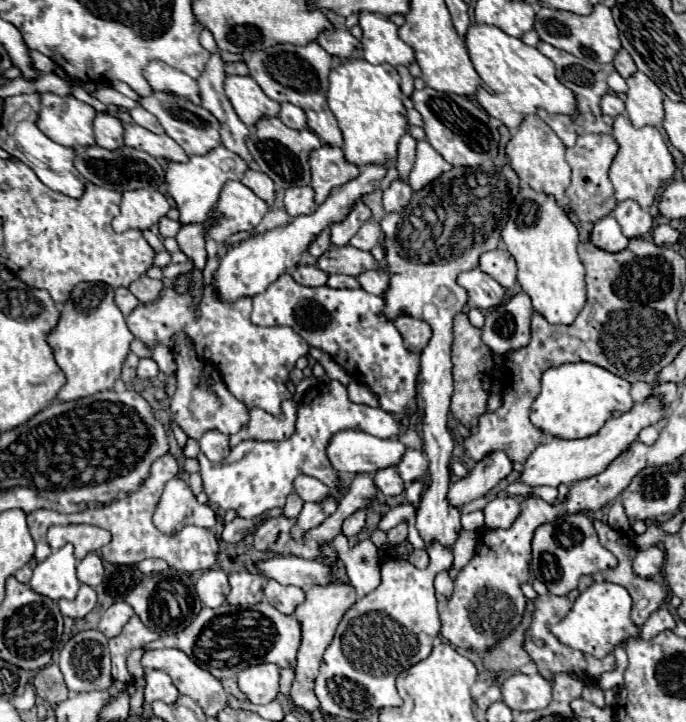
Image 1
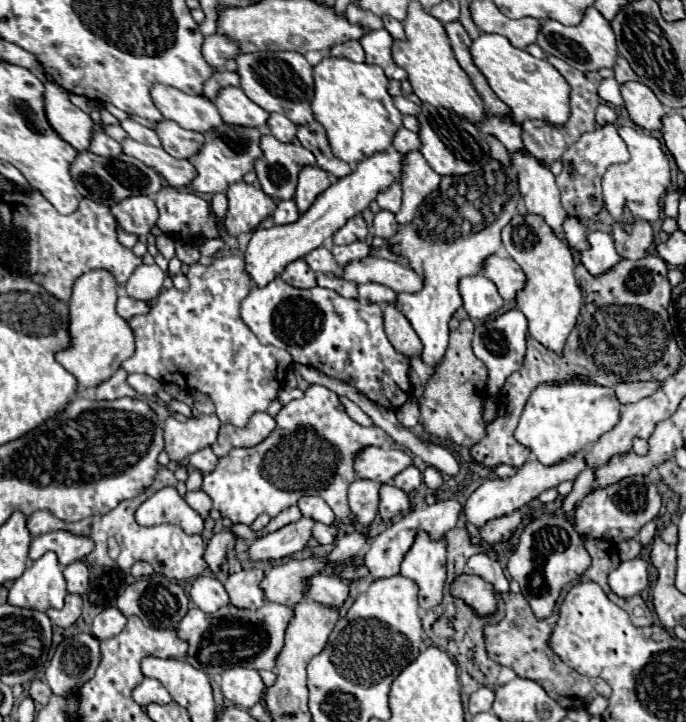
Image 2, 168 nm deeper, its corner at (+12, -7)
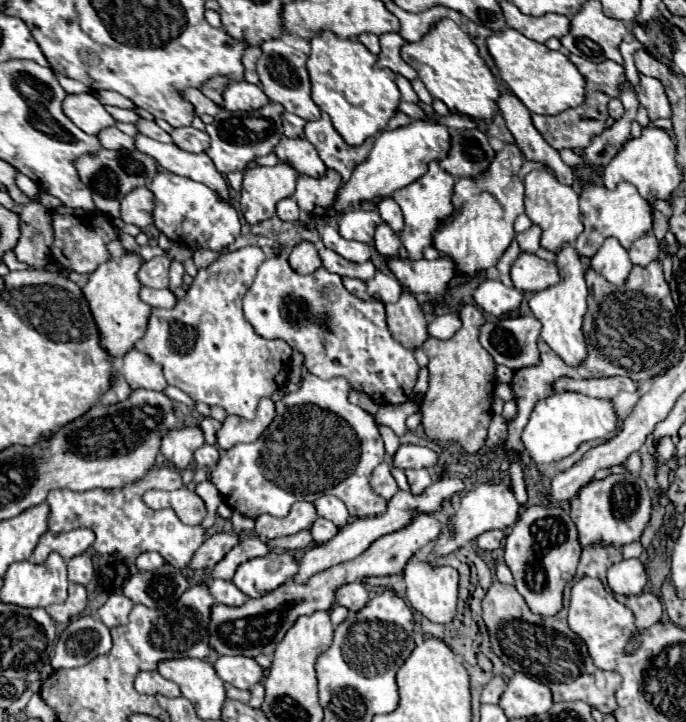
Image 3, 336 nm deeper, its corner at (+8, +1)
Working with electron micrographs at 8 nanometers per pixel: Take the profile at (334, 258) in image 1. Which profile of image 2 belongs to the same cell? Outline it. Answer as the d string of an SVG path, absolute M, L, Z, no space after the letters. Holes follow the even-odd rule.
M366 256L364 260L354 260L348 264L342 270L342 278L356 284L376 282L392 288L394 292L418 292L422 288L422 278L416 272L398 262L374 256Z

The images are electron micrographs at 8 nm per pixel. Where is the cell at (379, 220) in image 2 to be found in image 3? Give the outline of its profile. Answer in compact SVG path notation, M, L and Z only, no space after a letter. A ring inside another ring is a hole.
M380 224L380 226L376 228L374 248L376 248L376 252L382 256L382 260L386 262L386 260L398 256L398 250L400 250L400 238L398 238L398 234L392 232L390 226Z

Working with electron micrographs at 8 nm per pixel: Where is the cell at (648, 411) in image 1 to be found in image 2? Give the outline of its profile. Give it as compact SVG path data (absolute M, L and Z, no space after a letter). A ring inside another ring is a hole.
M574 454L568 460L560 460L560 462L552 464L552 466L544 466L538 460L528 460L524 466L518 468L518 472L512 478L506 478L506 480L490 478L478 490L474 490L474 494L466 500L466 506L464 506L466 518L474 526L482 528L484 522L488 522L488 520L492 520L496 516L504 516L504 514L510 514L510 512L514 512L518 508L524 508L530 500L538 498L544 490L558 488L558 484L562 484L566 480L572 482L586 468L588 468L588 464L584 464L582 454Z

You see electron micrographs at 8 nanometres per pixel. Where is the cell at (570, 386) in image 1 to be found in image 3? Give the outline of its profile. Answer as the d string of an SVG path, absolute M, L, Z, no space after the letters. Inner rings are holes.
M556 392L536 404L522 432L524 448L536 464L552 464L570 456L582 442L604 438L616 430L616 414L610 400L588 398L578 392Z

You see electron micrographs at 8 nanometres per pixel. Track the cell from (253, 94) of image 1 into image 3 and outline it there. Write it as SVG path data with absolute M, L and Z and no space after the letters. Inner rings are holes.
M230 82L228 88L224 90L224 108L226 110L242 110L242 112L250 112L256 108L262 108L268 104L266 94L250 84L250 82Z

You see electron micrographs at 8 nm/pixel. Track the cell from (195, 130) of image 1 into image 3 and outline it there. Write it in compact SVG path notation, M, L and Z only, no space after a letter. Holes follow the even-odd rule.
M188 126L188 128L174 128L170 136L172 136L176 146L180 146L182 150L192 152L192 154L206 152L208 144L210 144L210 136L206 132L202 132L202 130L192 128L192 126Z

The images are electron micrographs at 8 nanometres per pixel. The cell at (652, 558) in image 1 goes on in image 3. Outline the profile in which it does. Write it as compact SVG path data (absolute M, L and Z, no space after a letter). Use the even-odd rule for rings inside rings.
M638 558L612 564L608 570L608 586L614 594L638 596L646 586L646 570Z

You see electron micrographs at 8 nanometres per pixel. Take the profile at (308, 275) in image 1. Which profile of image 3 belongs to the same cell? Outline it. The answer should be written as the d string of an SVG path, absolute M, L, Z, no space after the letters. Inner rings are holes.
M300 242L298 246L294 246L288 256L288 262L300 274L312 274L316 268L322 266L318 250L312 242Z

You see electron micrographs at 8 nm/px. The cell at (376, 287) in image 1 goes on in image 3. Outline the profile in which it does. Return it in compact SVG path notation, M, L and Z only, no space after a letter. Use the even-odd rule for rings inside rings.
M380 270L376 272L376 276L370 282L366 282L366 286L368 286L368 294L384 304L396 302L402 294L400 282L392 274L384 274Z

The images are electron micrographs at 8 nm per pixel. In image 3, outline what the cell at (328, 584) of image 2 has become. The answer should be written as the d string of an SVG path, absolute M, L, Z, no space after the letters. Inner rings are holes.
M362 582L344 584L336 592L336 604L348 608L350 612L358 612L360 608L364 608L364 604L368 604L368 600L370 600L370 592L364 588Z

